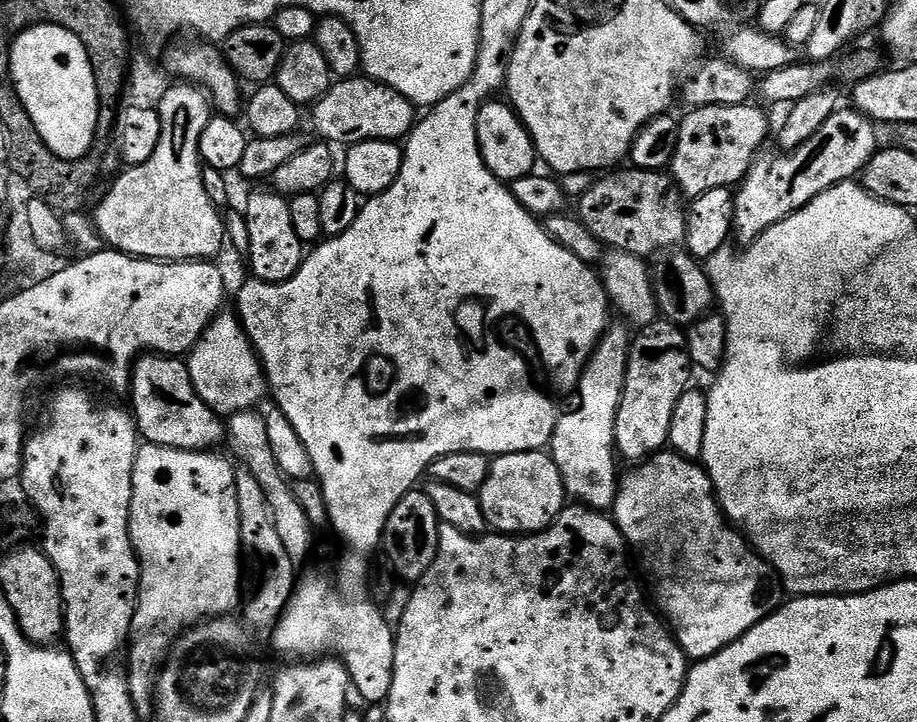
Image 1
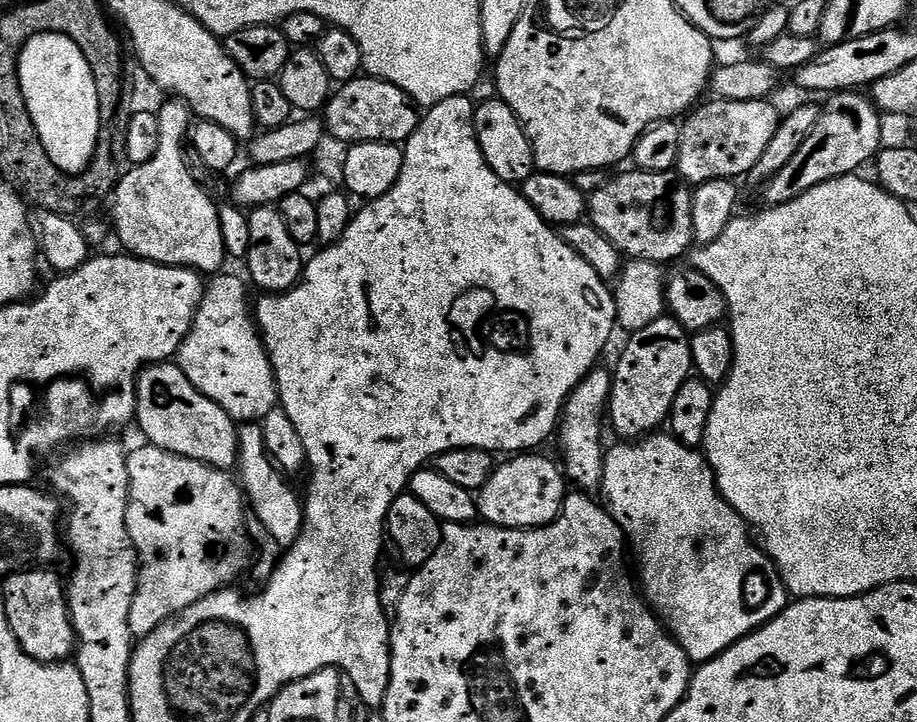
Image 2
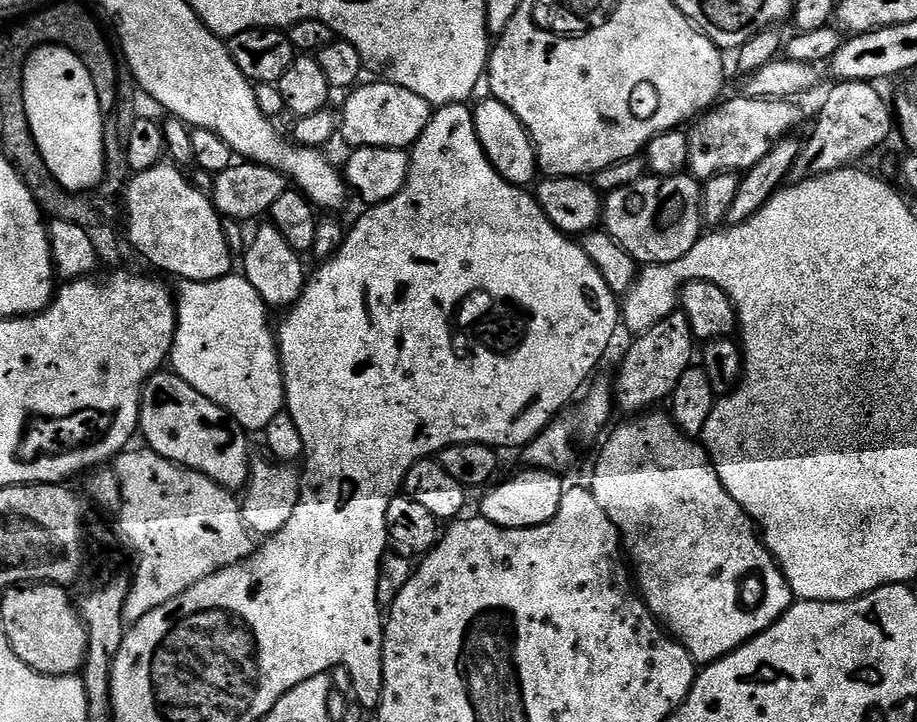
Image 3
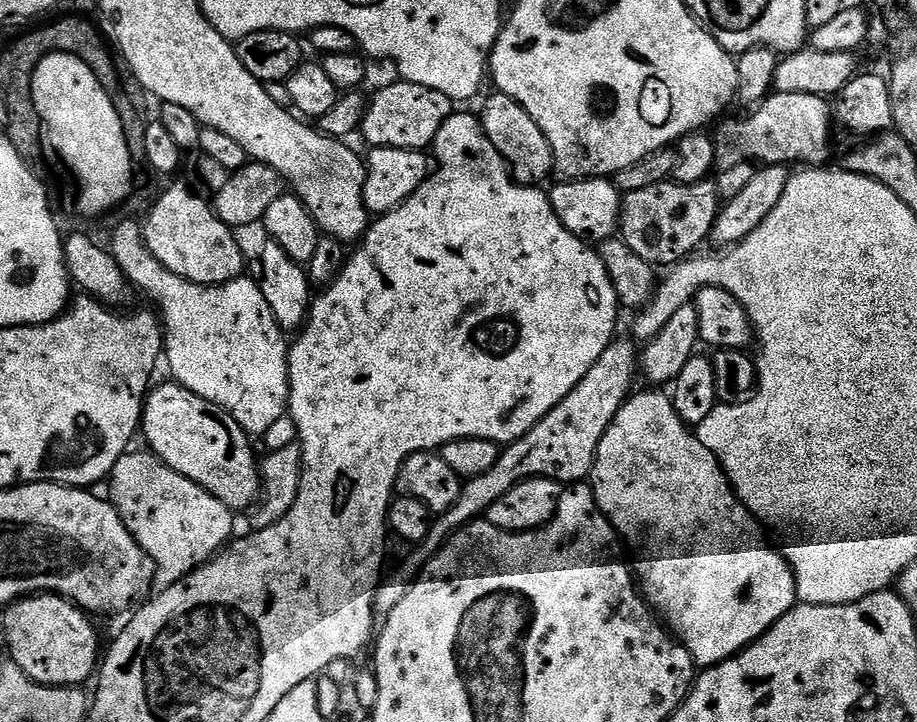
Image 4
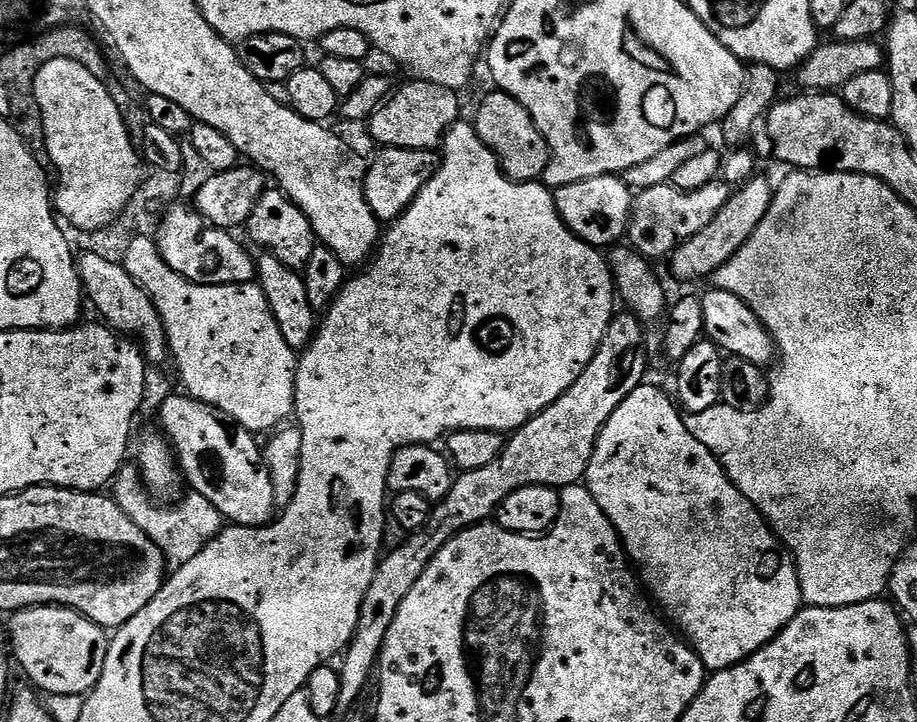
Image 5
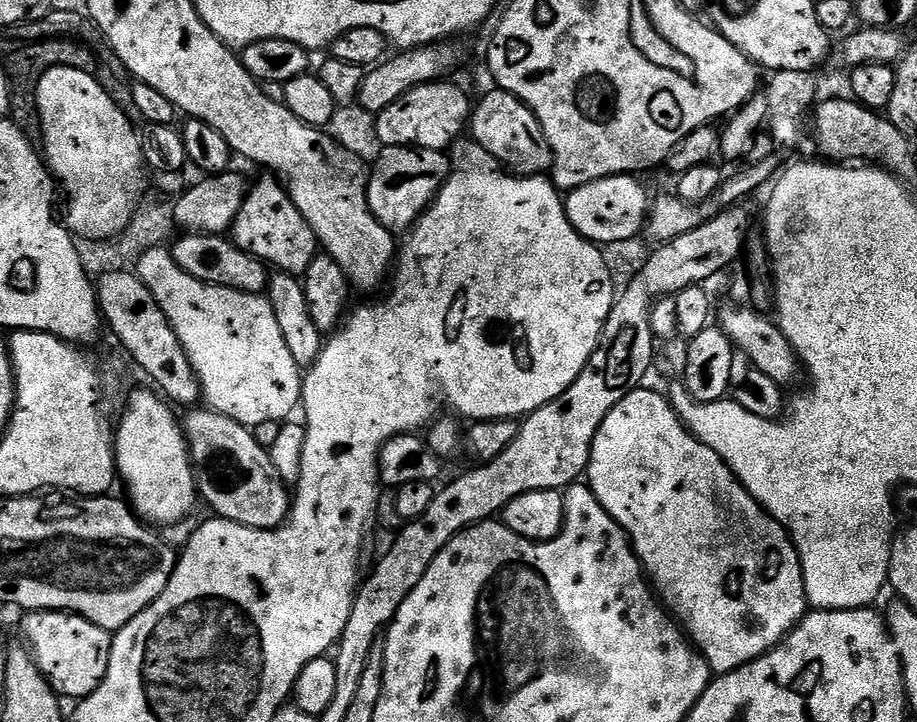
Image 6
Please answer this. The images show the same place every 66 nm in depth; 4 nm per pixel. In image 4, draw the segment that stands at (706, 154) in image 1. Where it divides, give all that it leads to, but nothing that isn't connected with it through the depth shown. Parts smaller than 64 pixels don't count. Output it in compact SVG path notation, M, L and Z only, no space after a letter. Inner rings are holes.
M773 91L753 108L756 109L745 120L728 120L725 124L715 125L717 169L723 170L749 162L759 162L764 166L792 166L795 160L801 160L804 166L824 166L829 163L834 112L825 97Z

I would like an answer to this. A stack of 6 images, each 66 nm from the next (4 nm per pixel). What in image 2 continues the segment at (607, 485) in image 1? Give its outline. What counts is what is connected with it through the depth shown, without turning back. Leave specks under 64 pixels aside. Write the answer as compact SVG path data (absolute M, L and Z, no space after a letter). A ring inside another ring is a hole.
M597 366L589 372L588 377L575 388L568 398L562 413L562 423L558 428L560 448L564 451L562 471L577 489L594 490L600 488L606 444L600 441L600 423L605 423L608 395L612 393L612 374L604 366Z

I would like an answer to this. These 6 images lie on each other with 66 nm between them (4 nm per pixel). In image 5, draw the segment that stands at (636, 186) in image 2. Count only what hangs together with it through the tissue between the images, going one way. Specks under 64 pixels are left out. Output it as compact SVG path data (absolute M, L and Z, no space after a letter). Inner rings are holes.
M717 178L698 190L682 190L672 183L662 186L650 186L646 190L636 192L632 202L632 217L628 223L626 233L627 243L637 248L641 257L657 262L663 258L671 257L672 252L682 242L694 238L698 230L706 230L710 222L714 222L714 214L730 202L733 185L727 184L724 179Z

